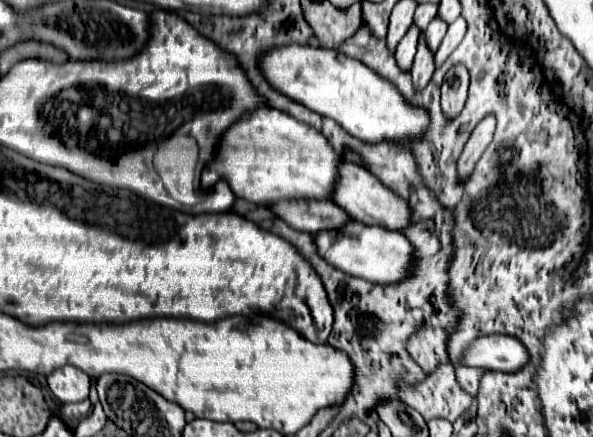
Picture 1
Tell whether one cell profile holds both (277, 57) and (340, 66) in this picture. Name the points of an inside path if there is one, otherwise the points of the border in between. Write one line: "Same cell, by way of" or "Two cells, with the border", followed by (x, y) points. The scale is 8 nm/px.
Same cell, by way of (321, 57)

